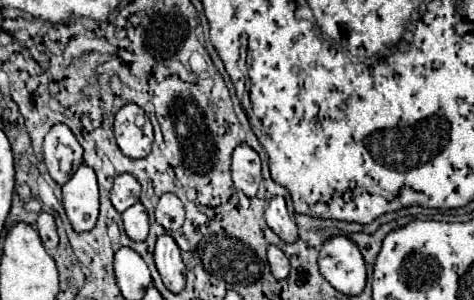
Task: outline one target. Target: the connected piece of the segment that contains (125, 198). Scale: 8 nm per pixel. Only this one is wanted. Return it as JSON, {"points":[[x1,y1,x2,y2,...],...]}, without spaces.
{"points":[[119,174,111,188,111,202,117,212,125,212,129,206,139,202,141,186,131,174]]}

